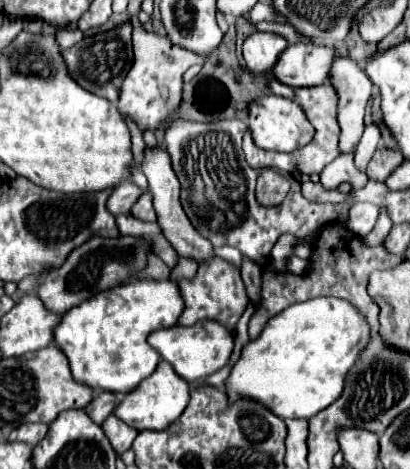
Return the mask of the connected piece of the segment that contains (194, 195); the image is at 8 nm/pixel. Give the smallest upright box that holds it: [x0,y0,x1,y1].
[165,117,335,267]

